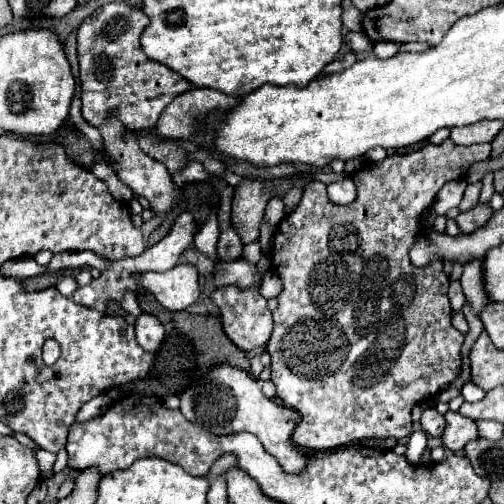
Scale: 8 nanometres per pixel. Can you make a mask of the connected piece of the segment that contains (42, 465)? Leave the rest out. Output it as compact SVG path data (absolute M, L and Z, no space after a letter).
M41 448L35 450L36 459L38 460L38 466L40 468L41 477L47 477L47 475L51 475L52 467L56 460L56 455L50 453L46 450L42 450Z

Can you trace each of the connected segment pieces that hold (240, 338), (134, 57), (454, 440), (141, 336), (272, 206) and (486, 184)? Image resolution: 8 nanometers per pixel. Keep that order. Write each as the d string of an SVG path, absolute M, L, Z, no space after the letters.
M222 286L210 294L210 300L218 306L224 334L242 350L242 352L258 352L270 338L272 332L272 314L266 306L266 298L258 292L256 286L238 288L238 286Z
M110 2L98 8L92 16L88 16L78 28L76 40L78 40L80 80L82 80L82 116L86 122L98 126L102 124L102 120L106 120L106 112L114 112L114 116L118 116L122 124L126 124L132 132L142 128L148 130L156 126L162 108L166 108L166 104L176 96L176 92L186 92L186 88L190 88L190 82L182 80L182 76L178 76L168 66L150 60L142 52L138 36L142 34L144 26L146 26L146 16L142 16L142 10L138 6Z
M448 410L444 418L446 418L446 428L444 428L444 434L442 434L444 448L448 448L452 452L460 452L460 450L464 450L464 446L470 440L480 438L476 422L466 418L466 416L462 416L460 412Z
M142 312L136 318L134 328L136 328L136 340L144 350L154 352L160 346L162 338L164 338L164 328L162 328L162 324L158 324L158 320L154 316Z
M270 200L266 210L264 210L264 220L268 222L268 226L274 228L282 218L284 218L284 204L282 204L282 200Z
M493 172L487 173L482 179L482 202L490 202L490 196L494 194L494 184L493 184L494 174Z

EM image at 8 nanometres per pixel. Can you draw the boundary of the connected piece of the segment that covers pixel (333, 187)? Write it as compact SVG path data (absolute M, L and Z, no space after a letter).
M350 178L342 180L342 182L332 182L326 188L328 188L328 198L334 204L350 204L356 196L356 188L354 188L354 182Z

